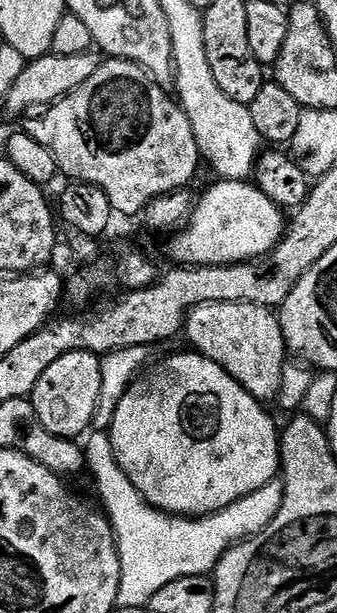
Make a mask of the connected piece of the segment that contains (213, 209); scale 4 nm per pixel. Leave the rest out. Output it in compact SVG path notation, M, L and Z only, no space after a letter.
M219 179L214 183L218 184L212 185L201 199L197 199L194 211L185 227L173 235L175 237L170 242L170 256L174 259L175 265L245 264L248 260L268 255L282 241L288 224L285 219L282 221L283 209L277 208L272 198L268 198L268 194L264 194L253 183L245 180Z

